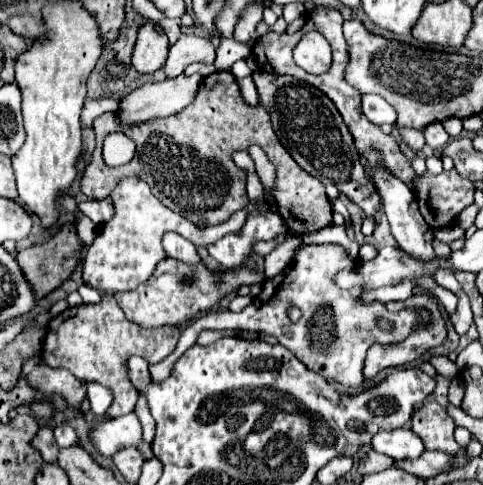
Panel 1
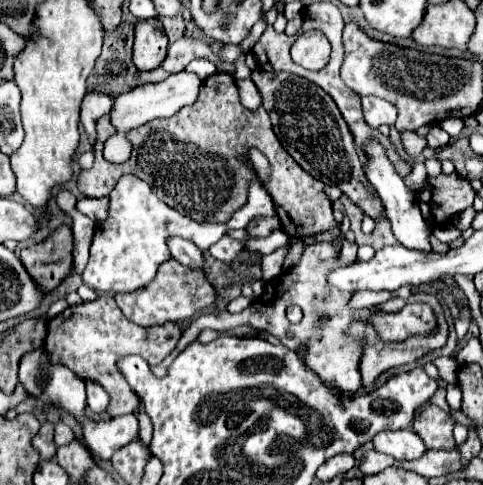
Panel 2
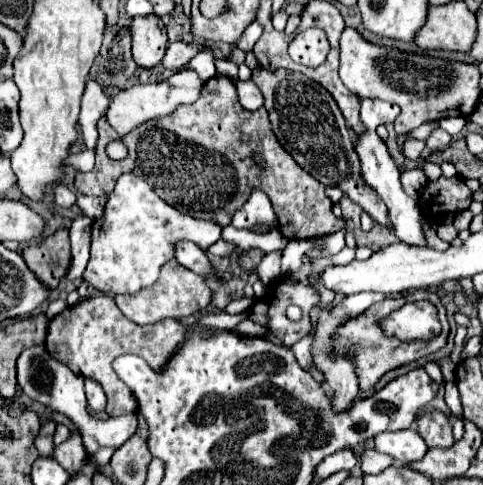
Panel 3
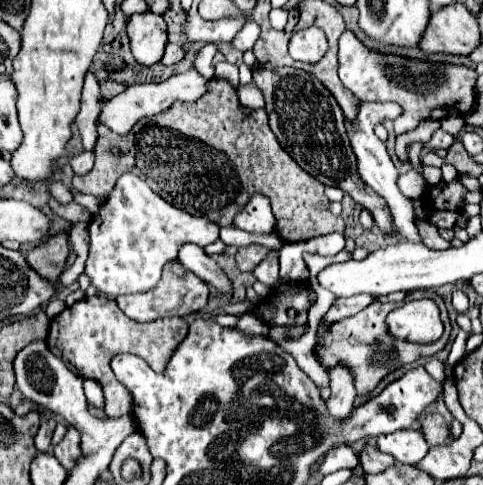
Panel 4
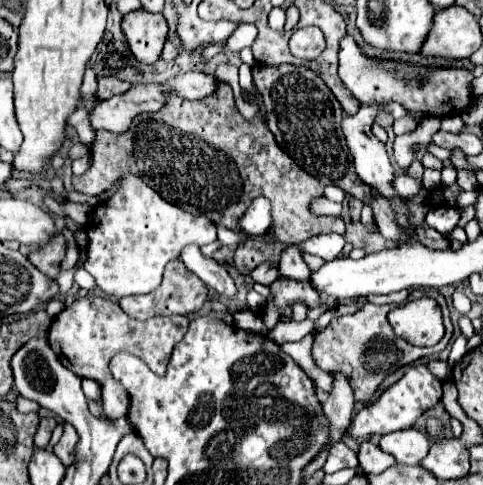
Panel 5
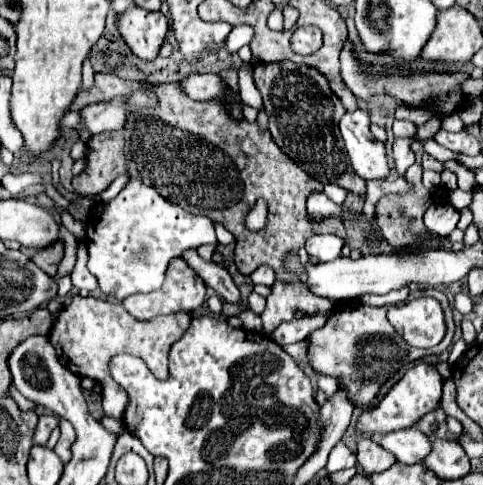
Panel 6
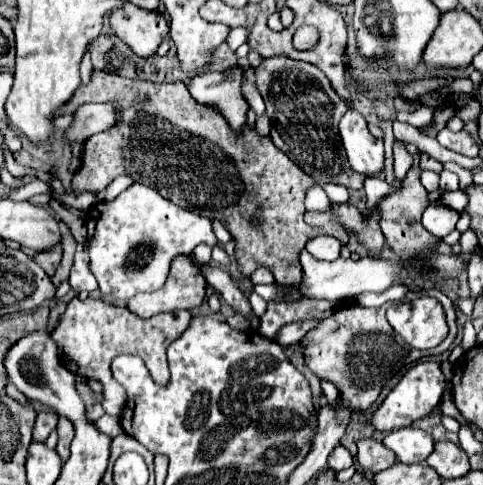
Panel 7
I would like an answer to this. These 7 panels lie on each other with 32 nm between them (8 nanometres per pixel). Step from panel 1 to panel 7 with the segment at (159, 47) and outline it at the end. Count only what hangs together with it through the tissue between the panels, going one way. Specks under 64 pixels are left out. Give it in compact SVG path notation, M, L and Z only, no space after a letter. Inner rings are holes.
M126 4L122 10L116 10L110 24L116 36L122 38L140 58L152 58L168 34L168 20L162 12L148 12L134 4Z

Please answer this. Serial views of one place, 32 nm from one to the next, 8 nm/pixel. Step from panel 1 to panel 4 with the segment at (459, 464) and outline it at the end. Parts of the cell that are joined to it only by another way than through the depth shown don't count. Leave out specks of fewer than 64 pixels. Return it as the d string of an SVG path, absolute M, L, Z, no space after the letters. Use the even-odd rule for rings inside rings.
M430 414L422 420L420 424L420 432L426 438L428 446L444 446L452 440L448 424L444 422L444 418L440 414Z

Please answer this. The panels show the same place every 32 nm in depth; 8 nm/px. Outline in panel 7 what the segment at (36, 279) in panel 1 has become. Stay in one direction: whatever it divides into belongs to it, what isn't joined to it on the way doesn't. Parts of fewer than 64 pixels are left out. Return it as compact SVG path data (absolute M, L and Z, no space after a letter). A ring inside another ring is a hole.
M56 244L56 248L52 248L52 250L38 252L38 254L34 256L34 260L36 260L36 264L38 264L48 276L54 276L56 268L58 268L58 264L60 264L60 260L62 260L62 248L60 248L60 244Z

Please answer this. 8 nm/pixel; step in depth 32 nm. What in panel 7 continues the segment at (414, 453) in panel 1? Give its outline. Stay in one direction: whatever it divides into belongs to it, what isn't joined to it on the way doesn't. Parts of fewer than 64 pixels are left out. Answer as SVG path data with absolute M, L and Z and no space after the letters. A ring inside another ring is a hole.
M412 426L390 432L382 442L404 464L424 462L434 450L432 436L428 432L424 432L420 428L412 428Z

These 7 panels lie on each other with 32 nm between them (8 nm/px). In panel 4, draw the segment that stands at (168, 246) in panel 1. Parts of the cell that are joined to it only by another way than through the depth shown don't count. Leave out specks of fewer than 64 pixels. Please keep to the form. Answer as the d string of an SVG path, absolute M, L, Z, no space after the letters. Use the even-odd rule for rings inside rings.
M184 244L178 252L178 262L194 272L196 276L200 276L204 282L210 282L214 284L218 290L224 290L224 292L232 292L232 284L228 280L228 276L218 268L218 264L206 256L206 252L196 246L196 244Z

